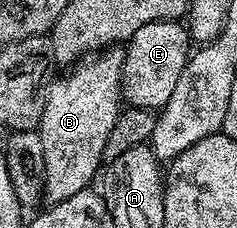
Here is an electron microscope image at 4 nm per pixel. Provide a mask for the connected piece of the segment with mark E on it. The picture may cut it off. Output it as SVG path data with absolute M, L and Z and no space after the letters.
M167 20L164 22L153 22L144 24L125 43L122 55L122 97L131 107L139 110L153 110L155 112L162 109L164 104L168 104L168 99L172 96L177 82L180 80L180 72L184 72L184 64L190 59L192 53L192 39L190 31L181 21Z

